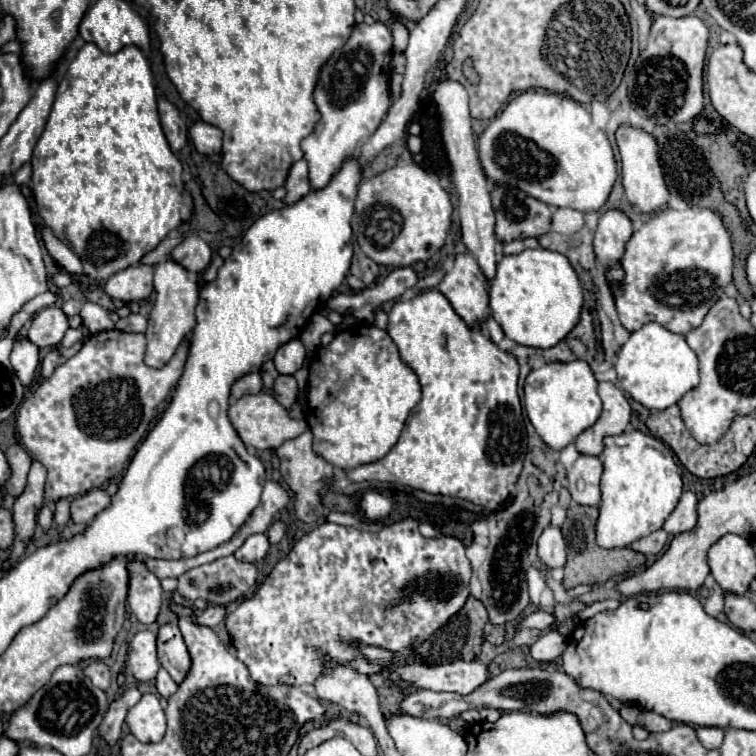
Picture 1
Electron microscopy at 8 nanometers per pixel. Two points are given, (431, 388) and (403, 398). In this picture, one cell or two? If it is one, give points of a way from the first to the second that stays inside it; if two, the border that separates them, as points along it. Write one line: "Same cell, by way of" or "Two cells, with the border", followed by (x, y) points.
Two cells, with the border (390, 451), (399, 440), (408, 414), (421, 400), (422, 395), (418, 375), (409, 364), (402, 360), (396, 343)

